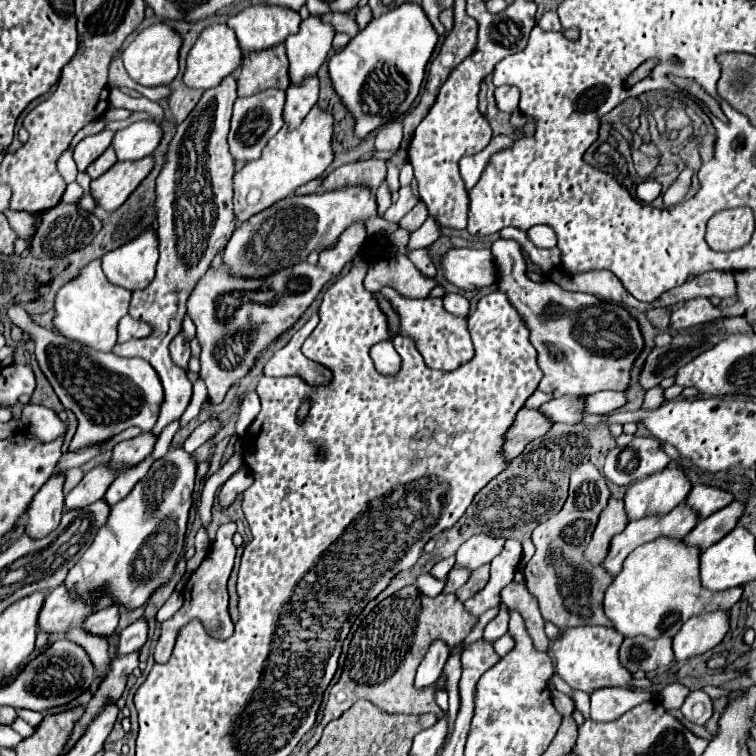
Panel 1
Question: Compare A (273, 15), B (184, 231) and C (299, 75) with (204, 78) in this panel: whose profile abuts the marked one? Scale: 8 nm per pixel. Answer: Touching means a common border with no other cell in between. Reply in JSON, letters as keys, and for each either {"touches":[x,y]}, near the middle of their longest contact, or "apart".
{"A":{"touches":[235,37]},"B":{"touches":[220,82]},"C":"apart"}

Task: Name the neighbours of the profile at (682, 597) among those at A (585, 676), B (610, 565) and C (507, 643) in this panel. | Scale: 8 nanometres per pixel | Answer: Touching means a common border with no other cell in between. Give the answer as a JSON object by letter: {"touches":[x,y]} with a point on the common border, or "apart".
{"A":{"touches":[617,632]},"B":{"touches":[644,544]},"C":"apart"}

